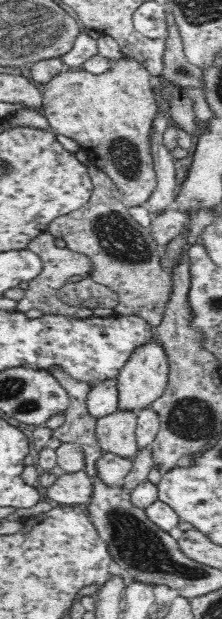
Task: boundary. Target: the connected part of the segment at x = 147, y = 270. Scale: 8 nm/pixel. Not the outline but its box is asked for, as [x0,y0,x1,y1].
[48,163,172,327]

